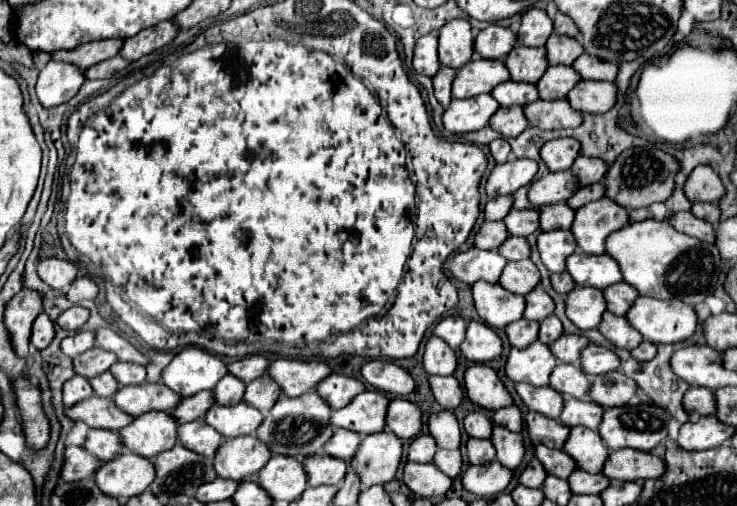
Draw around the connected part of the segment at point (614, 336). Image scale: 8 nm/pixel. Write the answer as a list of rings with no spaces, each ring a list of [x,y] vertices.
[[[611,312],[603,314],[599,330],[607,340],[611,340],[619,348],[633,350],[643,342],[643,336],[635,328],[631,328],[631,322],[625,320],[625,316],[615,316]]]

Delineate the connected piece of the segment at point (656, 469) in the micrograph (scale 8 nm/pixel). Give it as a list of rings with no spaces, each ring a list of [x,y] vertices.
[[[621,448],[611,452],[603,468],[603,474],[611,476],[611,480],[633,480],[633,482],[659,478],[665,472],[667,468],[663,458],[635,448]]]

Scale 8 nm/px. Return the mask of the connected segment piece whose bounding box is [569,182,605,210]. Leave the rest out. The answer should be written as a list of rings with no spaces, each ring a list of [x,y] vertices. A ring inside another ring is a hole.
[[[597,182],[597,184],[591,184],[591,186],[583,186],[579,188],[579,192],[575,192],[575,196],[569,200],[569,206],[573,210],[589,204],[589,202],[595,202],[595,200],[601,200],[605,196],[605,184],[603,182]]]

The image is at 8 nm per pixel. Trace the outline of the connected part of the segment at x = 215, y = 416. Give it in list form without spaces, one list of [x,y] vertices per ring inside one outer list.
[[[245,402],[227,408],[215,404],[209,408],[203,420],[209,426],[217,428],[217,432],[221,432],[225,438],[235,438],[235,436],[255,434],[255,430],[263,422],[263,414]]]

